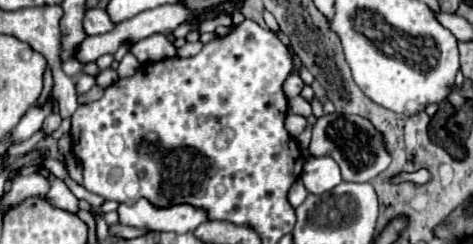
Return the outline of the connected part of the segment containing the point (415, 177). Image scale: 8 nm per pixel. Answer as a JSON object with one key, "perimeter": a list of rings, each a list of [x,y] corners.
{"perimeter":[[[422,166],[422,168],[418,168],[418,170],[414,170],[414,172],[398,172],[398,174],[394,174],[394,176],[390,178],[390,184],[410,182],[410,184],[414,184],[414,186],[424,186],[424,184],[430,182],[430,178],[432,178],[430,170],[428,170],[426,166]]]}

